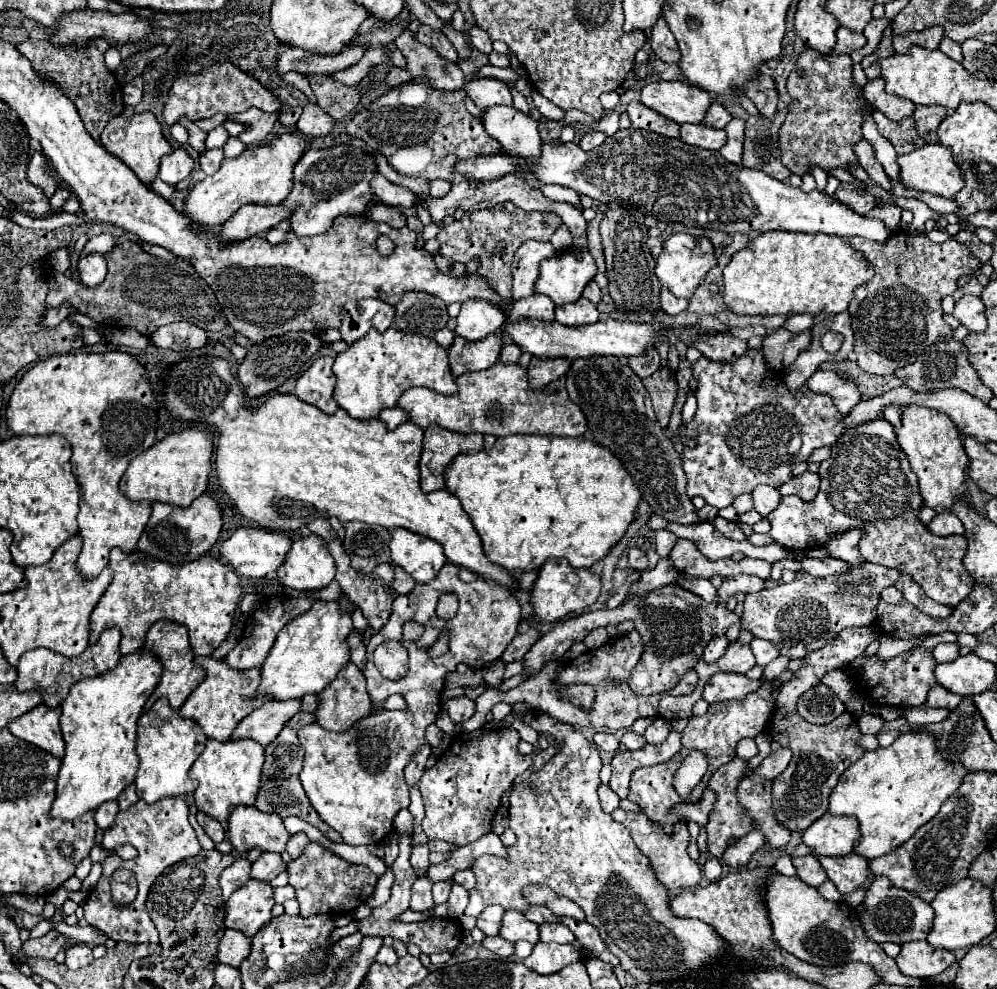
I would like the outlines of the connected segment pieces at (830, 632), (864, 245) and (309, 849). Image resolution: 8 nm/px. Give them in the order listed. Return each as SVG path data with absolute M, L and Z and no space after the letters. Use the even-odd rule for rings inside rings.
M871 561L852 566L849 572L831 577L813 577L803 573L793 583L779 583L777 587L749 593L743 603L745 611L739 627L751 631L753 637L773 643L775 649L789 659L807 657L811 651L831 643L839 631L847 627L871 625L876 620L875 611L881 591L889 585L895 585L897 579L899 573L895 569L887 569ZM869 579L872 591L869 591ZM844 582L857 585L857 591L847 597L835 595L835 589Z
M897 229L891 233L887 243L869 241L863 237L851 237L849 245L853 249L859 249L875 269L873 279L869 283L863 283L855 291L855 297L851 299L847 309L851 315L851 327L855 333L853 351L857 353L857 363L863 371L873 375L891 375L895 369L915 363L915 359L931 343L947 341L953 337L953 329L943 321L941 299L945 295L951 295L957 289L955 283L959 275L965 275L965 273L971 275L973 269L981 265L963 243L955 239L947 239L945 243L933 243L927 235L911 235L909 231Z
M309 843L303 851L303 855L287 865L291 885L295 887L296 899L299 901L301 917L311 917L317 913L329 913L329 915L342 915L353 912L359 905L367 903L371 897L377 875L371 873L363 865L347 863L339 855L325 849L321 843ZM323 879L323 885L321 885Z

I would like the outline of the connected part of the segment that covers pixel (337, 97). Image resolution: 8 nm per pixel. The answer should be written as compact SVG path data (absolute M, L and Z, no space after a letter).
M315 75L315 97L317 105L333 119L343 119L361 101L357 87L341 85L339 81L331 79L331 75Z

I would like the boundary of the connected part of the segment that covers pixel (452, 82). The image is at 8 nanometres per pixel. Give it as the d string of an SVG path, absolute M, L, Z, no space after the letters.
M407 27L395 39L395 47L407 57L407 69L413 77L427 77L431 87L441 91L457 91L465 83L465 75L457 63L447 61L435 49L417 41Z

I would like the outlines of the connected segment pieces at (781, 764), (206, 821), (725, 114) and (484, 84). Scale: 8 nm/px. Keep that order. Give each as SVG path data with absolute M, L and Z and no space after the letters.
M779 749L779 751L773 751L769 757L765 757L765 759L761 761L761 765L755 769L755 773L763 775L763 777L771 777L771 779L775 779L777 775L781 775L781 773L787 769L791 757L793 757L791 749Z
M197 813L197 823L205 829L205 833L213 839L213 843L217 845L217 843L221 843L223 839L225 839L225 829L221 827L221 823L219 821L215 821L215 819L211 819L209 815L205 815L205 813Z
M713 101L703 117L703 125L707 127L713 127L713 129L725 129L725 125L731 121L731 115L729 111L719 103L719 101Z
M473 79L465 85L465 93L479 109L491 105L513 105L511 87L499 79Z

